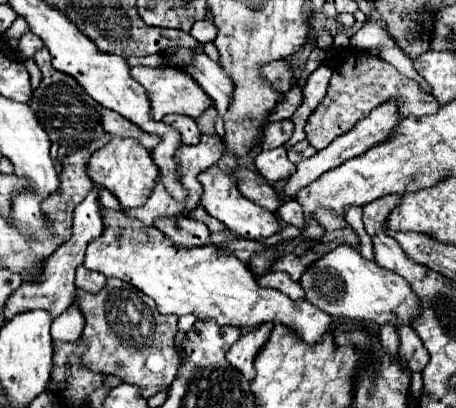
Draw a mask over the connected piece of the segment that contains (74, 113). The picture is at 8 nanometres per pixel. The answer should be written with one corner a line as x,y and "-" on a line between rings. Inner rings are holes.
43,47
41,51
37,51
37,55
33,59
35,59
37,67
41,69
43,77
41,77
41,85
33,91
29,107
37,115
37,121
49,135
51,143
65,145
69,151
79,151
81,147
87,147
93,139
101,139
101,135
107,135
105,129
101,127
101,115
97,111
97,107
99,107
97,101
91,99
89,95
85,95
83,87
79,83
75,83
75,79
71,75
65,75
51,67
49,51

